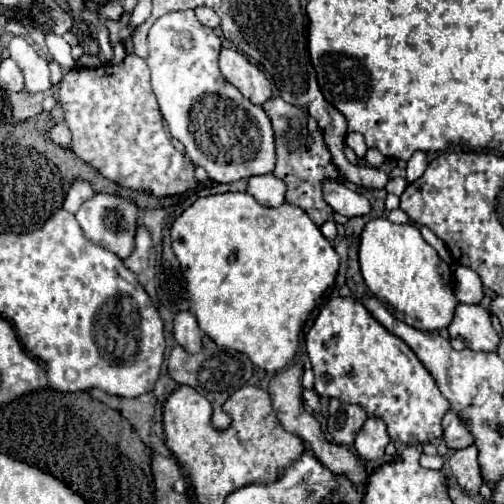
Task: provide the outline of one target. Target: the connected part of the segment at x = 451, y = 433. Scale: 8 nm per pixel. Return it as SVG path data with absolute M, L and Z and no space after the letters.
M448 410L444 414L442 428L444 428L444 442L446 442L446 446L450 450L460 450L460 448L466 448L466 446L470 446L474 442L472 434L464 428L462 420L452 410Z

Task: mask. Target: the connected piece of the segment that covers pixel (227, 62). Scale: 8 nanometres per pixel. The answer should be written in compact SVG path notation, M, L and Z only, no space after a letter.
M222 48L220 70L224 78L230 84L234 84L254 104L262 106L272 96L270 80L264 76L264 72L260 72L254 64L250 64L248 58L242 56L238 50Z

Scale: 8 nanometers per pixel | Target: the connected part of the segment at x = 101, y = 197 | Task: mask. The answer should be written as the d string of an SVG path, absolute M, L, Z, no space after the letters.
M98 192L94 194L90 200L86 200L80 210L76 212L76 220L84 232L84 236L92 242L98 244L110 252L114 252L118 258L128 258L128 254L132 254L134 250L134 234L138 228L138 218L140 218L140 208L124 198L124 196L116 196L116 194L106 194L106 192Z

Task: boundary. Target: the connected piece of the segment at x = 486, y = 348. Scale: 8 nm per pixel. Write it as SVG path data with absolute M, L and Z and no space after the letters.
M458 304L448 334L450 338L460 338L468 348L478 352L496 352L500 344L500 336L492 328L488 310L472 304Z

